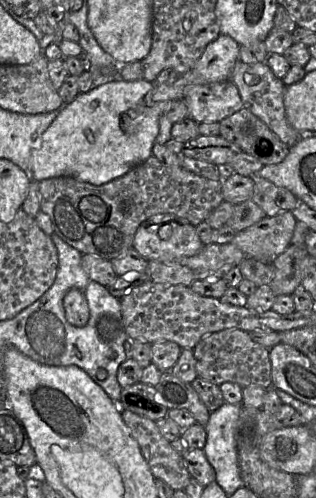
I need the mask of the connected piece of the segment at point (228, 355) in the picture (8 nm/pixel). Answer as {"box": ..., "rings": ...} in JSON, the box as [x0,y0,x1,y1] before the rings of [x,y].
{"box":[193,329,272,388],"rings":[[[225,329],[204,335],[193,348],[197,376],[221,385],[225,382],[237,383],[242,388],[260,386],[272,387],[269,349],[254,342],[249,333],[240,329]]]}

